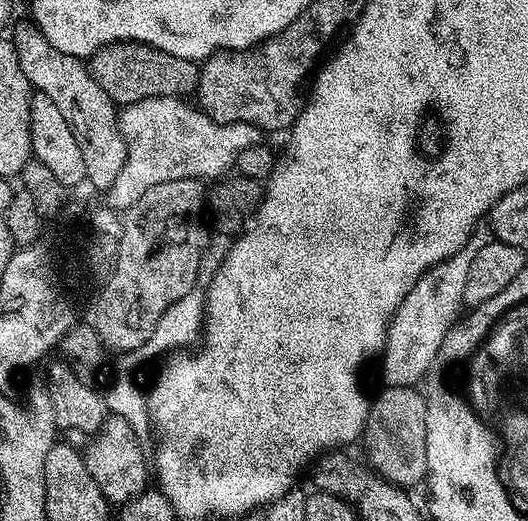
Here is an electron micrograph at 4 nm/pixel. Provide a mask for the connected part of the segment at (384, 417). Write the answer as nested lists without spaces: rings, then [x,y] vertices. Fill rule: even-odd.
[[[385,386],[382,394],[372,399],[365,421],[365,454],[368,465],[380,477],[402,488],[426,481],[427,468],[427,404],[420,389],[411,386]]]

